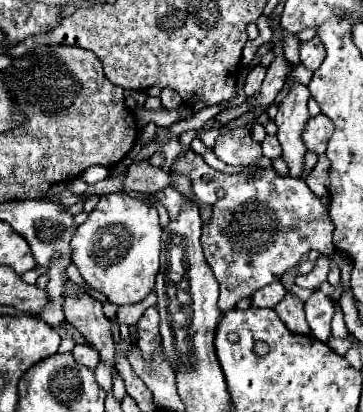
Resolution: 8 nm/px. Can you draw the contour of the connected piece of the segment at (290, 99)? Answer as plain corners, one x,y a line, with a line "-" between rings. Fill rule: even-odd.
294,83
288,87
288,95
284,101
278,105
278,115
276,115
276,125
278,125
278,141
282,145
282,159
288,163
290,177
300,179
304,173
304,155
306,155
306,145
302,143
302,133
304,127
310,119
308,113
308,87

